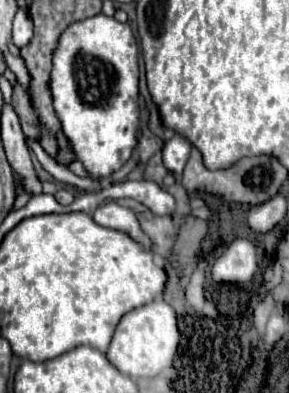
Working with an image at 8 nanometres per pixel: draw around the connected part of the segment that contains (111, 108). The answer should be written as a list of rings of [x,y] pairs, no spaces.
[[[94,16],[88,20],[74,22],[60,36],[58,48],[54,50],[54,68],[50,90],[54,98],[54,110],[62,122],[62,130],[68,136],[76,158],[84,164],[92,178],[108,176],[132,156],[136,148],[136,132],[140,124],[138,108],[138,48],[134,34],[128,24],[120,24],[112,16]]]

